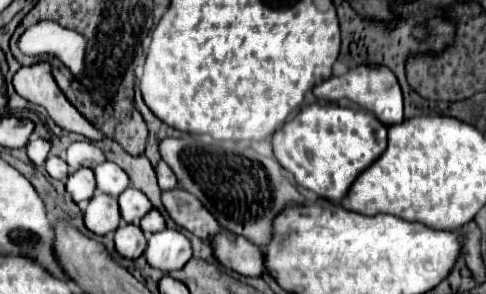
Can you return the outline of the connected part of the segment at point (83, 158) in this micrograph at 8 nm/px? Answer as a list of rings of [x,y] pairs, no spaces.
[[[72,142],[66,148],[66,164],[70,166],[70,170],[78,170],[80,166],[86,168],[94,168],[96,164],[104,162],[104,154],[98,146],[94,146],[92,142]]]

